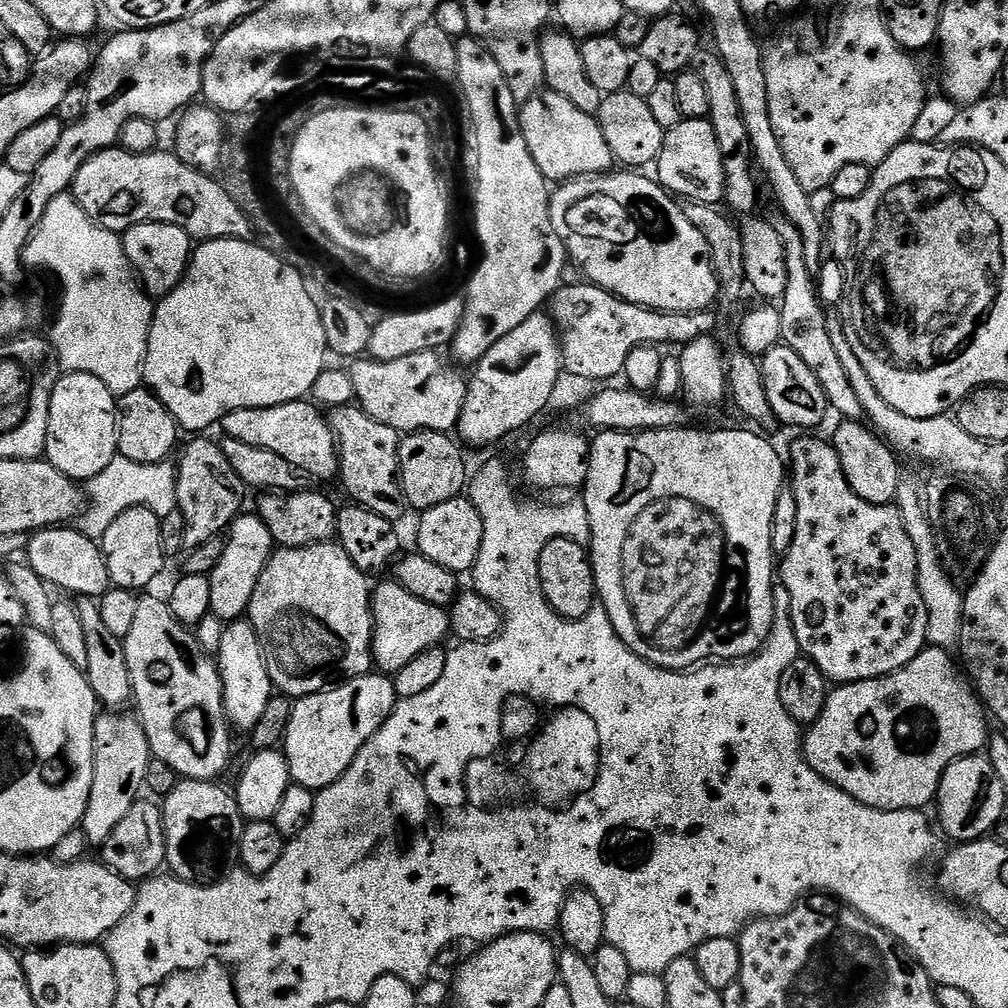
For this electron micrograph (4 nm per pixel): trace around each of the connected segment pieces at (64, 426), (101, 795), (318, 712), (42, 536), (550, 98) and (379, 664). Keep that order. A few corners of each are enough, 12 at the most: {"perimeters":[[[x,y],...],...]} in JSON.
{"perimeters":[[[94,374],[61,375],[48,463],[77,482],[118,456],[117,397]],[[100,714],[82,821],[102,846],[141,799],[150,742],[135,715]],[[356,676],[299,697],[292,782],[338,782],[390,718],[396,685]],[[76,526],[41,528],[26,563],[76,598],[107,594],[99,543]],[[554,91],[523,101],[545,180],[613,171],[599,119]],[[398,583],[372,594],[372,655],[394,674],[449,639],[448,614]]]}

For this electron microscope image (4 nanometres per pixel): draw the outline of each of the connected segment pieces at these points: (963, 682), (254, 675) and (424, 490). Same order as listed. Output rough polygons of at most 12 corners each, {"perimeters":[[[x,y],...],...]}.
{"perimeters":[[[945,649],[833,687],[804,736],[822,779],[924,810],[989,717]],[[254,626],[225,627],[218,653],[224,713],[258,727],[274,689]],[[446,432],[400,442],[400,489],[429,512],[470,483],[465,449]]]}

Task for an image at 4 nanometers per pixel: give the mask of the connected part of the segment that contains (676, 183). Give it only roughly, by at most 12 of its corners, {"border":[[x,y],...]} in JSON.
{"border":[[711,120],[665,131],[659,183],[688,202],[726,196],[724,153]]}

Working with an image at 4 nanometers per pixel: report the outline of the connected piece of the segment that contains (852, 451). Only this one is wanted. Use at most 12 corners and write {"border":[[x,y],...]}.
{"border":[[867,423],[830,436],[858,498],[891,504],[902,483],[897,453]]}

